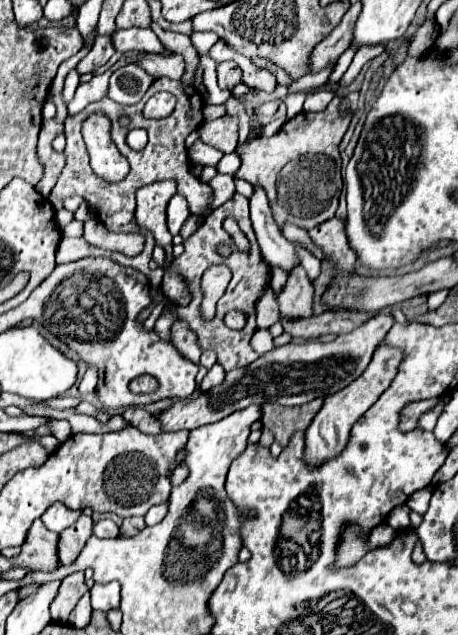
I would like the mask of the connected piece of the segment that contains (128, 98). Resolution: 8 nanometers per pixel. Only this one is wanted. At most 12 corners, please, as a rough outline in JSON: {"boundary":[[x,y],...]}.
{"boundary":[[138,64],[116,68],[108,98],[142,100],[154,78]]}

